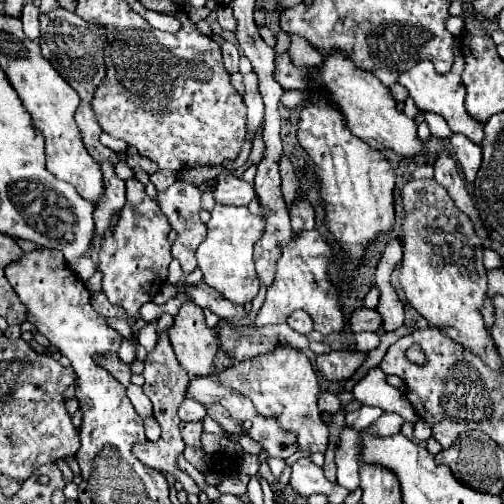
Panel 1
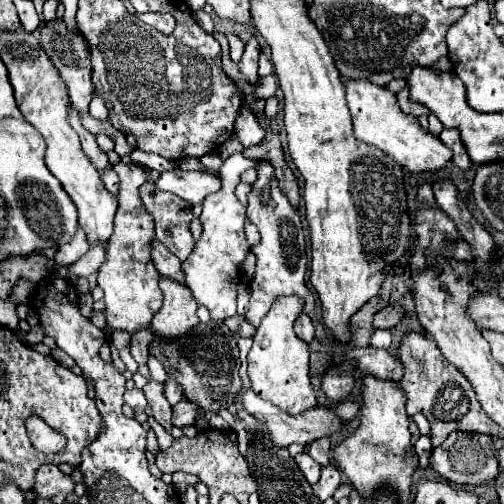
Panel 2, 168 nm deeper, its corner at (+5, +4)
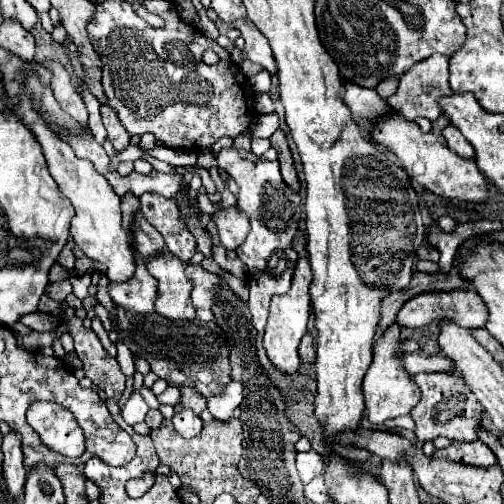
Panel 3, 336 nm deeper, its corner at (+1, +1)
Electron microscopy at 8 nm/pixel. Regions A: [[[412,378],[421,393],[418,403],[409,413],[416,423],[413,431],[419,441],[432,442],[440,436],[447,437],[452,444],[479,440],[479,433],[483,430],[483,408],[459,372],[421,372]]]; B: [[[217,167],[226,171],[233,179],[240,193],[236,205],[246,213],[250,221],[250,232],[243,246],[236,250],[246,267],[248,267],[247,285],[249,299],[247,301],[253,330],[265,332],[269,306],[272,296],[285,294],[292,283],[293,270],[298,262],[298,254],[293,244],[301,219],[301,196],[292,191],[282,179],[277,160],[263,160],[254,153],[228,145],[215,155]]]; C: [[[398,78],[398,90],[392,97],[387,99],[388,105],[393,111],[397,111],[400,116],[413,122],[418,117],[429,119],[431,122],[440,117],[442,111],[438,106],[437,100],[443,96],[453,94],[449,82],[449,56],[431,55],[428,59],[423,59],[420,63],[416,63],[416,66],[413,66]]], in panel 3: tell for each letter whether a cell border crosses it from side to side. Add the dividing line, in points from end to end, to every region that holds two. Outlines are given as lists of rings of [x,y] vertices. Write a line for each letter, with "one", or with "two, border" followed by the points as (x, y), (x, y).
A: one
B: one
C: one

